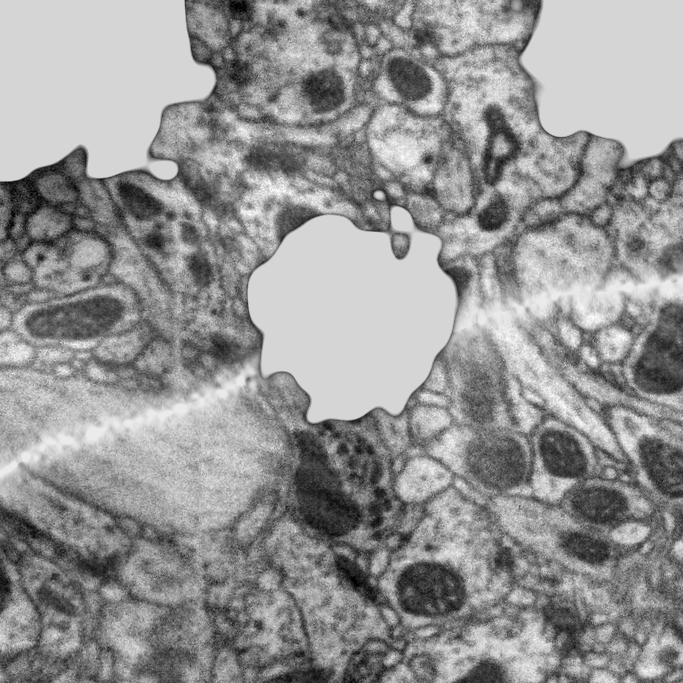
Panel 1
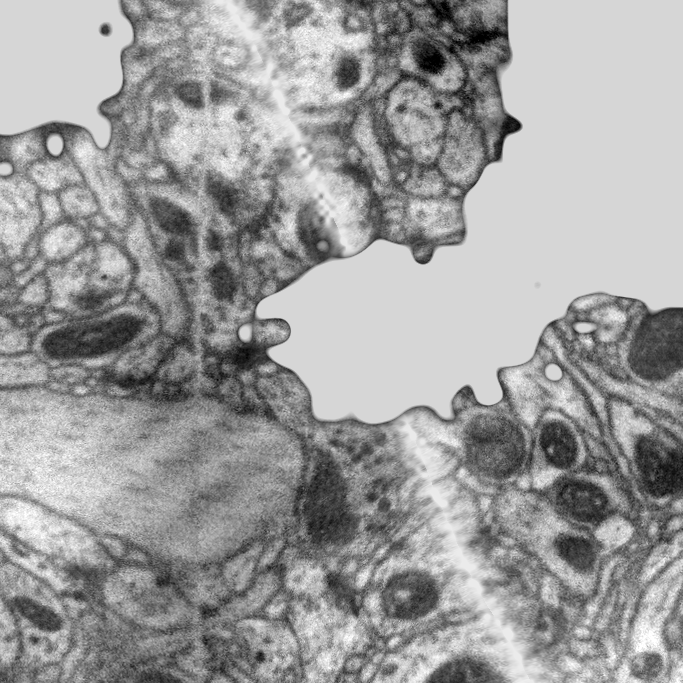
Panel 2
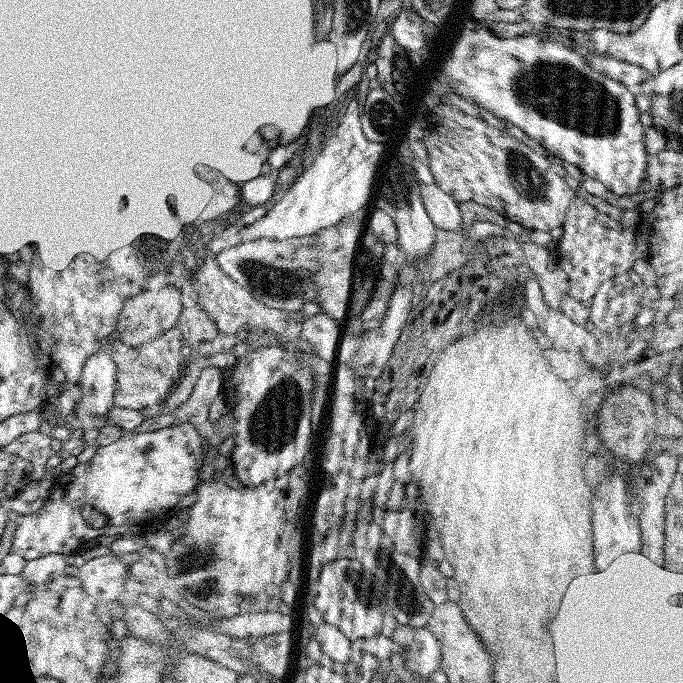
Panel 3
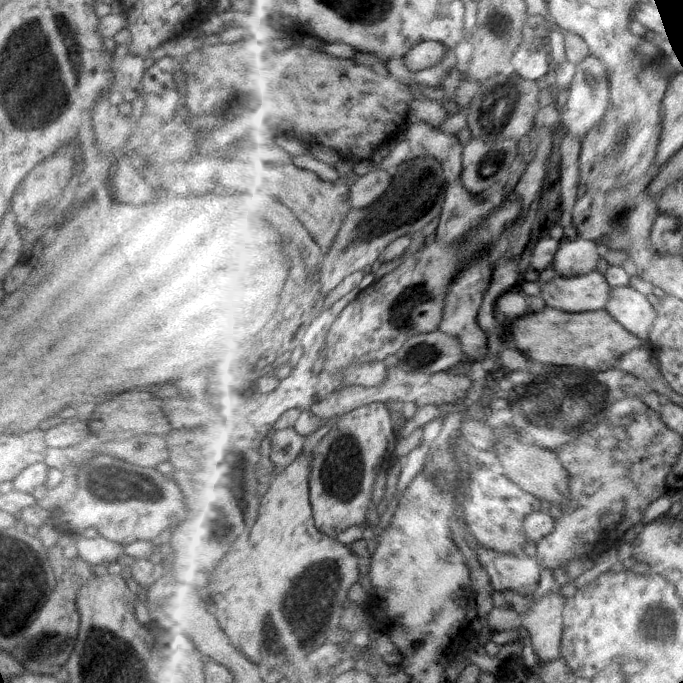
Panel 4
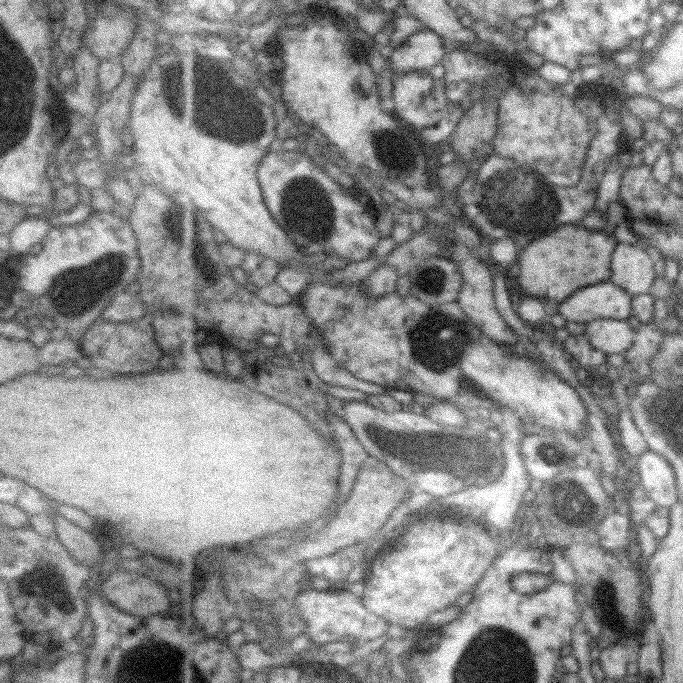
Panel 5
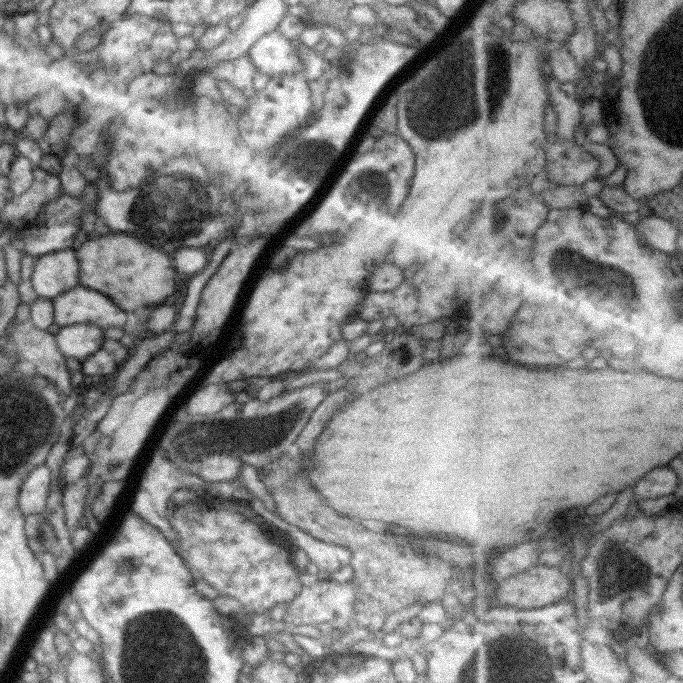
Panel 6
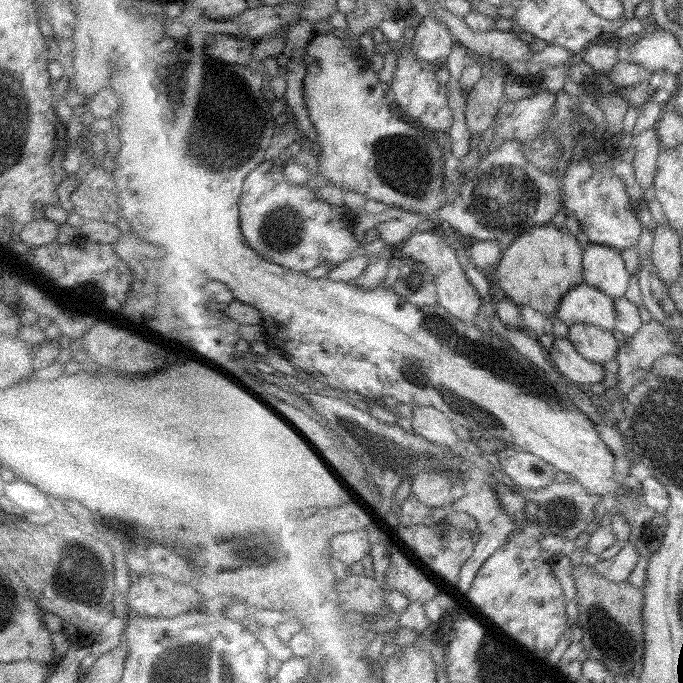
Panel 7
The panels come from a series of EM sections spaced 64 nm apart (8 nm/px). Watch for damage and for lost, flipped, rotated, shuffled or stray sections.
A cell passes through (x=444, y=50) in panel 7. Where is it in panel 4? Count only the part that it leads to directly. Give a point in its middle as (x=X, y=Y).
(x=520, y=573)

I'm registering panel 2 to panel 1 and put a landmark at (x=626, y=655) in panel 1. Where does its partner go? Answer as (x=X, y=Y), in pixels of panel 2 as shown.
(x=603, y=661)

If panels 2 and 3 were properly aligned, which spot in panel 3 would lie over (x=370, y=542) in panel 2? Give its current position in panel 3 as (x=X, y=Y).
(x=514, y=244)

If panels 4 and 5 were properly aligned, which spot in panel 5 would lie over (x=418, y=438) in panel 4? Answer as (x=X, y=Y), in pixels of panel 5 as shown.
(x=397, y=198)

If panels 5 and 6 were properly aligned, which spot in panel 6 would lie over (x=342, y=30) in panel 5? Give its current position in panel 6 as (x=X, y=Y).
(x=360, y=43)

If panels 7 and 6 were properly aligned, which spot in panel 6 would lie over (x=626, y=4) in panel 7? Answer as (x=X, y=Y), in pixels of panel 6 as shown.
(x=68, y=39)

